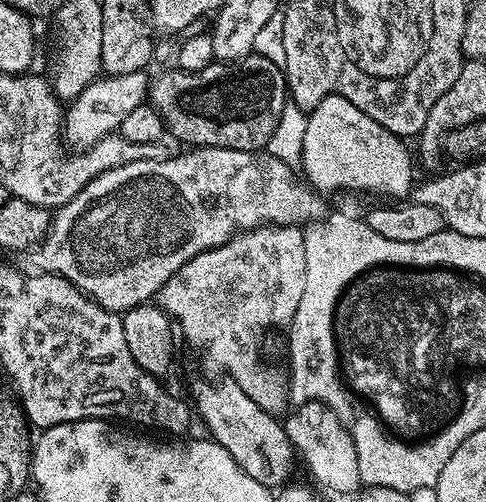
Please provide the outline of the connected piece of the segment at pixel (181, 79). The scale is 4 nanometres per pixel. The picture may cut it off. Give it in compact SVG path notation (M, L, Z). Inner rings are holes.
M250 54L234 62L213 61L199 71L163 70L153 76L149 84L149 106L156 109L162 118L162 126L182 143L190 143L191 148L223 147L237 151L260 151L266 148L280 115L288 102L286 73L281 66L273 64L260 54Z

